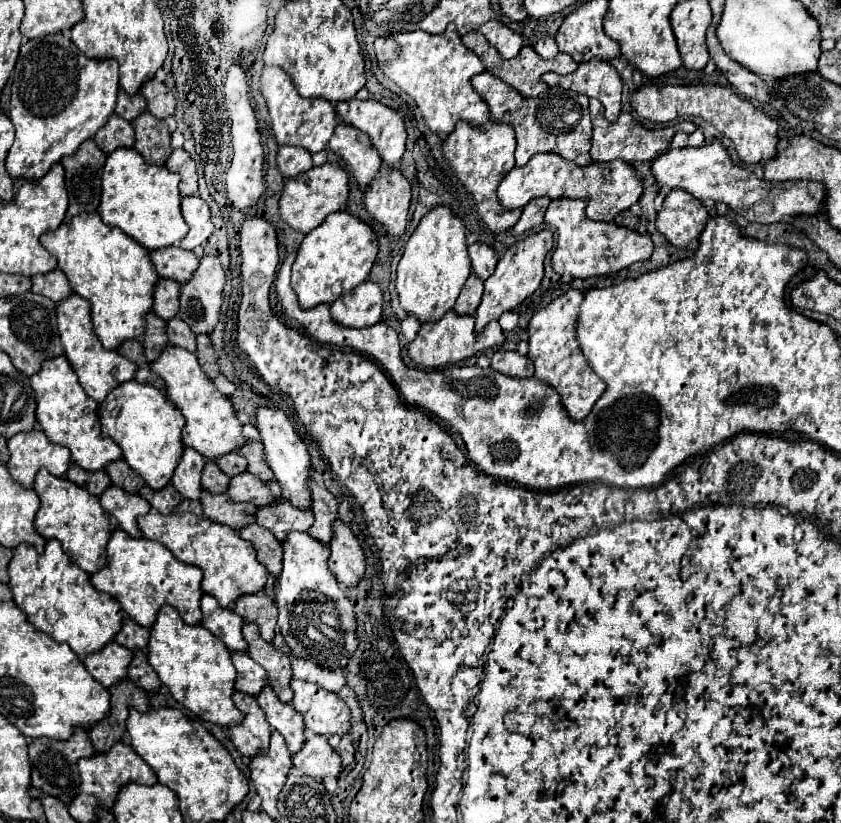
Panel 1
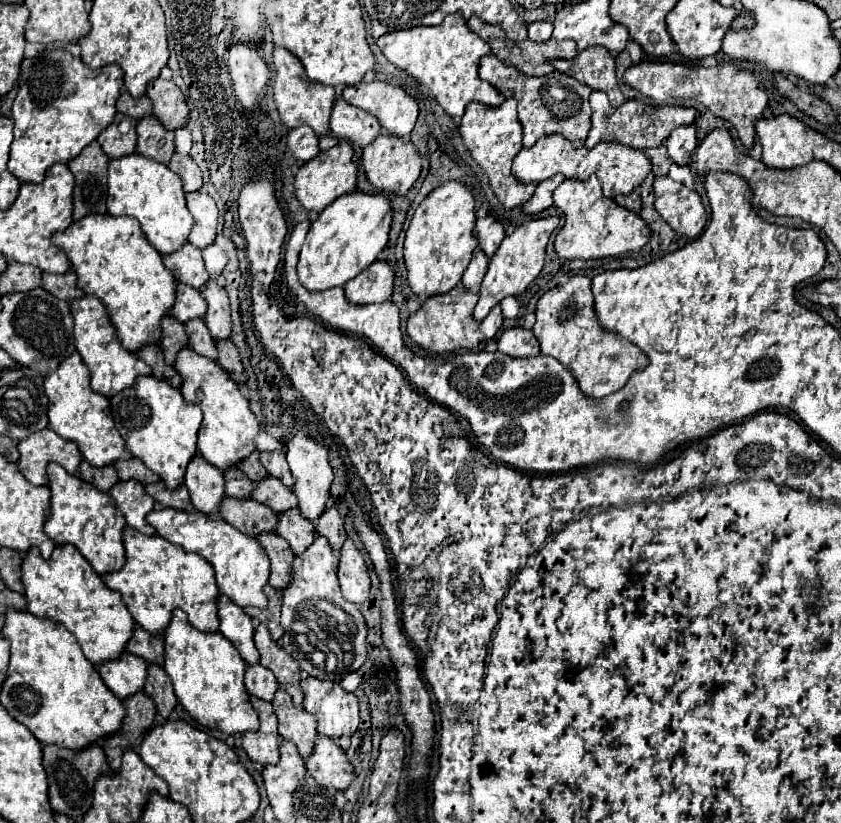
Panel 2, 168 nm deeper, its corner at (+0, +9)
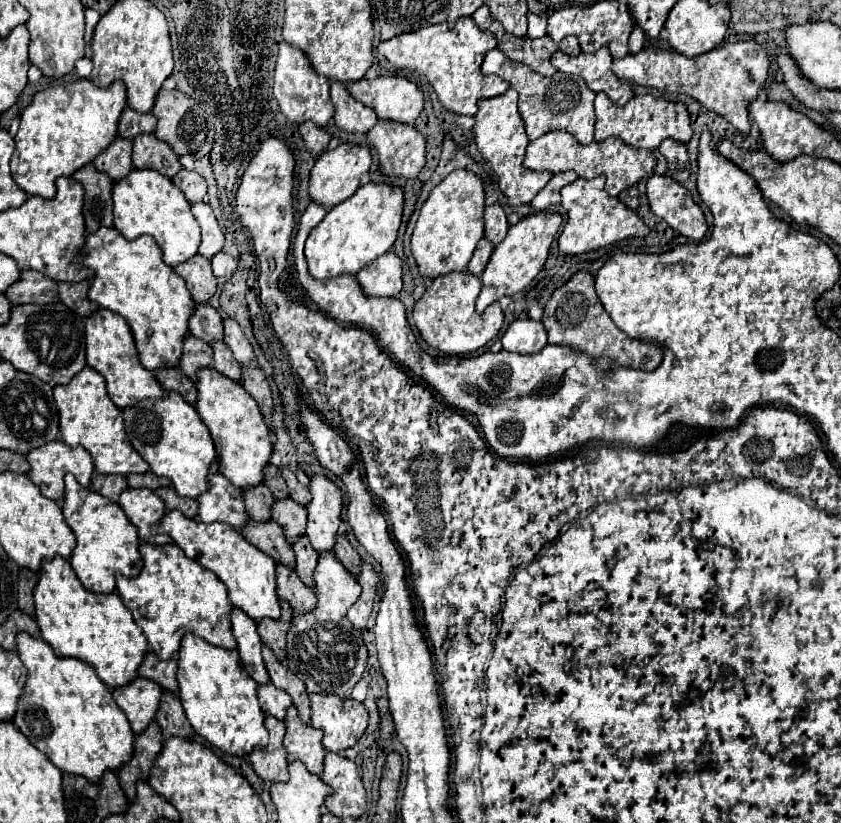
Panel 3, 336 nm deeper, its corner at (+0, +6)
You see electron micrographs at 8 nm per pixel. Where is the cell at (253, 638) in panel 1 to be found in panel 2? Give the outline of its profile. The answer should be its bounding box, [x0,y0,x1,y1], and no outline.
[254,625,302,705]

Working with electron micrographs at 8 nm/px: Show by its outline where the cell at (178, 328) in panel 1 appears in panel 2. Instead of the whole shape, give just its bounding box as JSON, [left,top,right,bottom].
[186,319,218,361]

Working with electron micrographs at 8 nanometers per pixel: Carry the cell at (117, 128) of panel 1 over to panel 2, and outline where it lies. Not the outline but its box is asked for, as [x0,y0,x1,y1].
[98,113,138,159]

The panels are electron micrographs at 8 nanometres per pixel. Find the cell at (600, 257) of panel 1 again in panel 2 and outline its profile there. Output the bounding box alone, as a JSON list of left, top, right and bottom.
[554,175,650,259]

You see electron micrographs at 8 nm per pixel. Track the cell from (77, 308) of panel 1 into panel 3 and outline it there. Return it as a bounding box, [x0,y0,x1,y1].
[84,308,164,408]

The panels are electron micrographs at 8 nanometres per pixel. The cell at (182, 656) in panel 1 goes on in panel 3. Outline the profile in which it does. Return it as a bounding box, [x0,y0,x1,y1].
[178,634,268,754]

